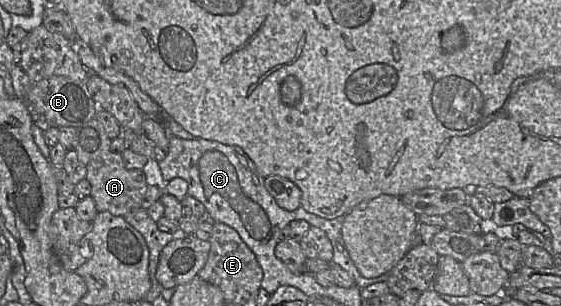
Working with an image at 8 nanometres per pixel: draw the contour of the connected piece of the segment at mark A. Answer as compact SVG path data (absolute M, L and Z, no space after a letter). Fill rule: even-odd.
M95 118L77 128L75 148L79 161L86 167L86 179L91 185L90 196L94 199L98 212L108 211L115 216L126 214L142 208L141 201L147 187L142 169L128 170L122 154L111 150L111 139L102 124Z

